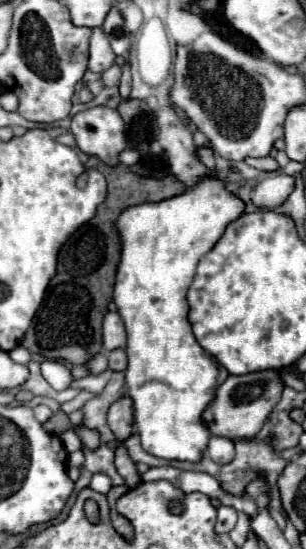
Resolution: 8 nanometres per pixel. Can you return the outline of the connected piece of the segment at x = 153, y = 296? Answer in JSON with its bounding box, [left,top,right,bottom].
[113,179,245,461]

